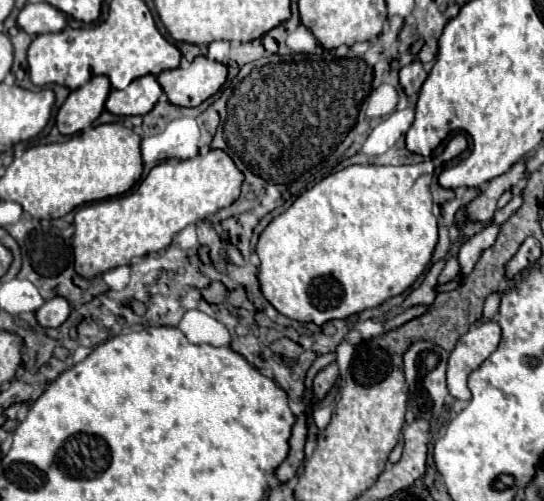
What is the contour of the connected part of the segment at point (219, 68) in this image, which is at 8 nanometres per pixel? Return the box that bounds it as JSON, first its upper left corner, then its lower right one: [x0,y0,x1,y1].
[157,57,227,107]

